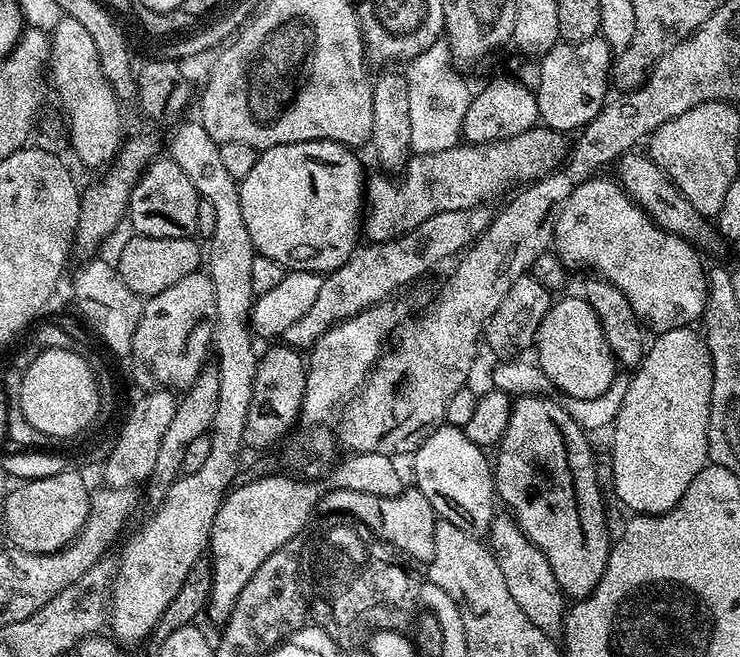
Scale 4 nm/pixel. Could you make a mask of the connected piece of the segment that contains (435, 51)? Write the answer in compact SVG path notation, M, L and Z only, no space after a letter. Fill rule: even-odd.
M443 39L436 40L407 63L404 73L409 91L413 153L437 153L438 150L450 149L459 143L465 127L466 110L474 102L474 96L458 71L452 59L452 51Z

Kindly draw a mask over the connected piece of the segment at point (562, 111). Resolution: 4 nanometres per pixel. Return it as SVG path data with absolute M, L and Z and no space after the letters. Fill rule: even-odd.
M599 34L585 40L557 42L539 61L540 81L534 84L543 127L572 134L589 124L609 99L613 63L614 53Z

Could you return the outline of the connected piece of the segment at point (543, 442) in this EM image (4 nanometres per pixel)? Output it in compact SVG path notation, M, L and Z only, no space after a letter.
M538 395L521 396L511 405L511 412L509 414L509 421L506 423L505 432L494 448L494 487L499 503L503 507L505 504L509 508L505 509L510 513L512 519L516 521L517 526L523 530L525 538L536 545L543 563L548 564L550 570L554 572L556 585L560 587L560 591L564 593L565 597L571 598L573 601L584 599L585 596L588 596L596 588L602 578L602 574L606 570L610 547L608 520L604 517L604 496L600 493L599 482L596 481L596 456L592 453L592 444L588 440L591 440L589 433L580 428L578 422L574 422L574 418L570 418L570 414L566 414L566 410L562 410L559 399Z

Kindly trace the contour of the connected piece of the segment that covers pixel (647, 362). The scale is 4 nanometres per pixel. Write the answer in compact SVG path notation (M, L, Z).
M691 327L661 332L656 341L647 345L644 360L631 373L622 406L611 425L612 432L612 488L616 496L629 508L629 513L641 516L660 516L668 512L686 494L686 486L703 468L707 468L708 419L714 370L710 350L699 331Z

